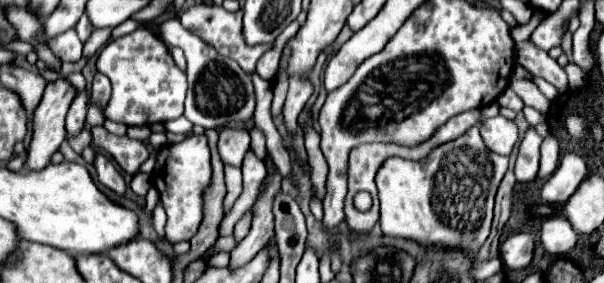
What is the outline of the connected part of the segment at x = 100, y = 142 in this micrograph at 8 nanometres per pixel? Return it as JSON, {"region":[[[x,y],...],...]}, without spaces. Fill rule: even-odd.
{"region":[[[103,126],[91,128],[91,146],[99,152],[107,152],[109,156],[113,156],[121,170],[130,175],[134,175],[150,155],[141,141],[109,134]]]}

